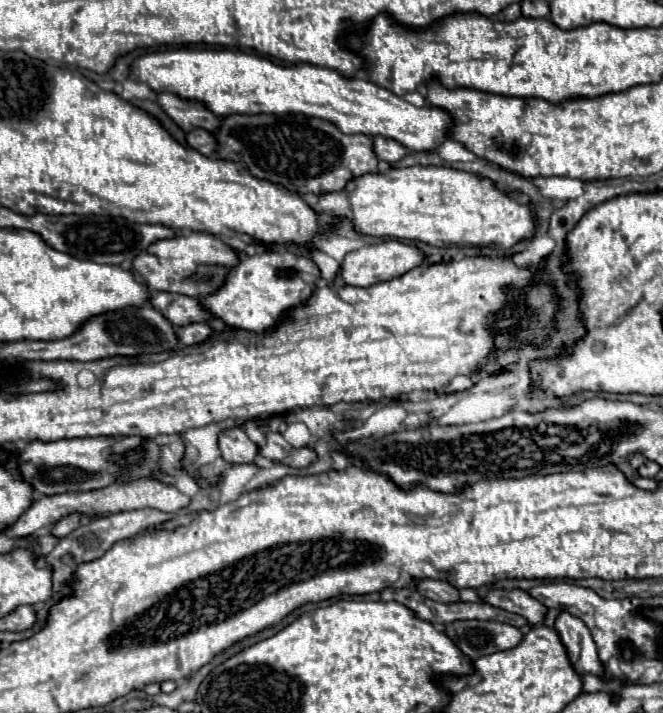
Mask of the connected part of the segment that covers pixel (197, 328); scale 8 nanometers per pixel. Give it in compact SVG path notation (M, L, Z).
M190 324L184 328L178 328L178 338L182 346L194 346L194 344L204 344L214 336L214 330L210 324Z

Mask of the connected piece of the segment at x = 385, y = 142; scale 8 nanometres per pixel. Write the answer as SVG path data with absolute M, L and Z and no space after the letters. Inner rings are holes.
M374 136L374 152L380 160L390 162L390 164L394 164L406 156L406 148L402 144L398 144L396 140L384 138L384 136Z

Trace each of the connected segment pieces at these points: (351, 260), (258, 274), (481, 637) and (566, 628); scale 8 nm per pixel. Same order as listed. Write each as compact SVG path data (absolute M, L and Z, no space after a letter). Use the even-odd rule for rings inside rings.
M388 240L388 242L364 246L356 252L346 254L342 270L338 274L338 280L342 280L344 284L350 284L350 286L372 286L372 284L378 284L378 282L398 278L398 276L406 274L410 268L420 266L422 262L424 262L424 254L418 246L406 244L406 242L400 242L400 240Z
M278 248L260 256L242 256L240 264L230 272L224 286L200 300L214 316L230 326L250 332L272 332L284 320L282 316L286 316L288 310L306 304L318 280L320 270L312 258Z
M466 620L462 632L454 626L456 624L448 624L444 630L470 660L478 660L500 650L510 650L518 646L524 636L518 628L496 620Z
M560 612L554 626L560 632L560 640L564 642L574 668L580 674L602 676L604 668L598 660L596 644L592 640L586 624L582 620L578 620L578 616L572 616L570 612Z

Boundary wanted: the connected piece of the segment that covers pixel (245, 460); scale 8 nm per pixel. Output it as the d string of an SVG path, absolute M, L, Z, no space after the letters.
M226 428L218 434L222 458L230 464L254 464L258 446L246 436L242 428Z

